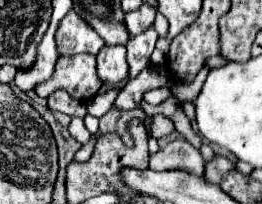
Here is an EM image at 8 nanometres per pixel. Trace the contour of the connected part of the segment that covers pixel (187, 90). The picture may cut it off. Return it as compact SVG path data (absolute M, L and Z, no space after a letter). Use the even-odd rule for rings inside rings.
M204 66L190 84L173 85L171 88L172 95L182 103L193 102L197 98L209 71L210 68Z

